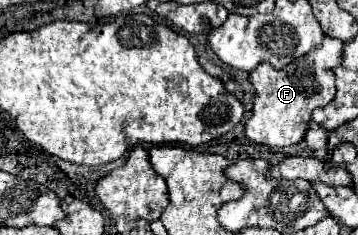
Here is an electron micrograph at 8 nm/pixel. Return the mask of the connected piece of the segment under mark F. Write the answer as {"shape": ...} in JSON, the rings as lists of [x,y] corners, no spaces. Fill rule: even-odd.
{"shape":[[[326,36],[324,44],[318,50],[302,56],[300,60],[288,64],[282,70],[276,70],[266,62],[258,64],[248,74],[248,82],[254,86],[254,108],[244,128],[246,138],[264,144],[268,148],[284,148],[298,144],[304,138],[312,110],[332,102],[336,94],[334,68],[340,62],[342,62],[342,40]]]}

